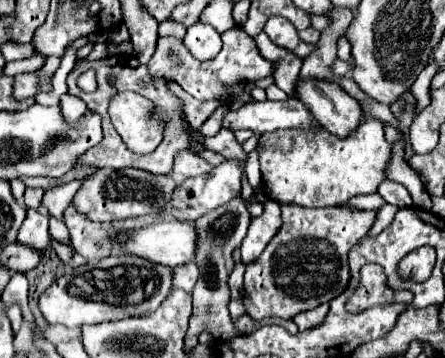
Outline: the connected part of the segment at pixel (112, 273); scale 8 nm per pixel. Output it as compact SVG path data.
M132 254L108 256L104 260L72 268L46 292L42 292L38 304L50 324L64 324L68 328L114 322L130 316L146 316L166 300L172 290L172 278L174 272L168 266L154 264L146 258Z

